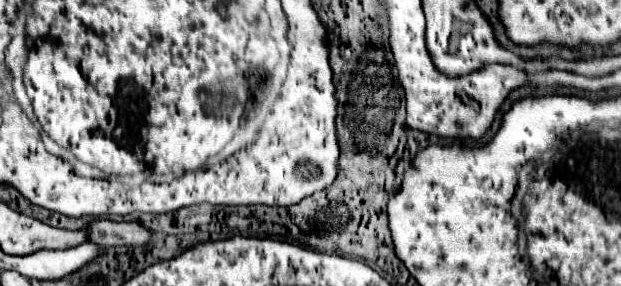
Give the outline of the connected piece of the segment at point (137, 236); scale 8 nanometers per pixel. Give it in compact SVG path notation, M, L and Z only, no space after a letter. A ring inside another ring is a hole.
M95 219L87 227L87 241L97 243L101 247L115 247L115 245L145 245L153 239L153 233L147 231L139 223L113 223L105 219Z

